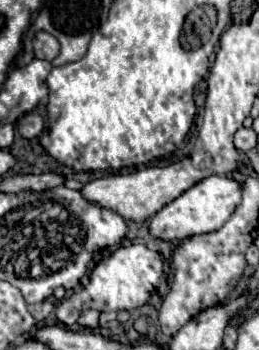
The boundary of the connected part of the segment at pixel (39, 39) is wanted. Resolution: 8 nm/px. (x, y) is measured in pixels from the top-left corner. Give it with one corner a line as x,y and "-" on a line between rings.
39,31
33,39
33,47
35,47
35,57
37,59
45,59
45,61
53,61
57,55
59,55
59,41
45,33
45,31

